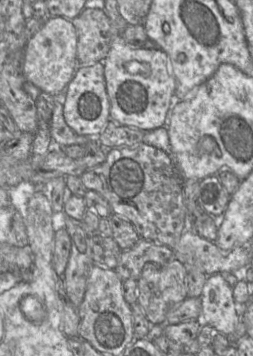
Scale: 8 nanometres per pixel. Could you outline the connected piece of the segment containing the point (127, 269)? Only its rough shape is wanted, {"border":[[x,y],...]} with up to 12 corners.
{"border":[[141,239],[122,250],[114,268],[138,280],[145,264],[164,265],[171,247]]}

